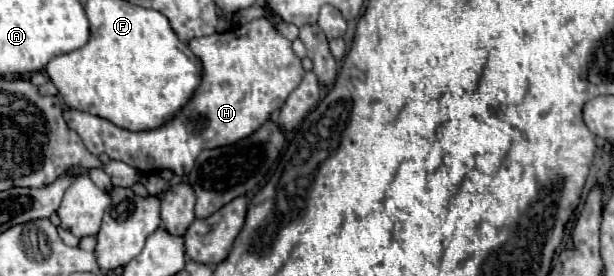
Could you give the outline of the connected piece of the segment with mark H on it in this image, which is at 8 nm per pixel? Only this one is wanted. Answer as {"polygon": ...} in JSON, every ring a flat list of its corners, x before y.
{"polygon":[[267,18,251,20,229,32,193,38,189,48,203,60,205,74,189,104,165,126,145,132,127,132,89,112,65,110,67,124,81,136,93,156,105,152,109,158,131,164,143,174,155,174,167,168,179,176,187,176,201,150,235,144,263,126,283,106,305,74,301,58,291,50,291,42,279,34]]}

